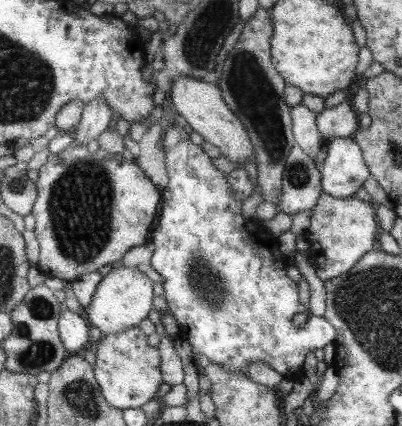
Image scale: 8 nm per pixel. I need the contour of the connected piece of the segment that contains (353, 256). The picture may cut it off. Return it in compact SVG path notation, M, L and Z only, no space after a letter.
M323 194L312 211L311 222L305 232L315 253L316 274L324 282L347 273L354 264L369 254L377 239L377 221L370 201L359 201L360 195L341 199Z

